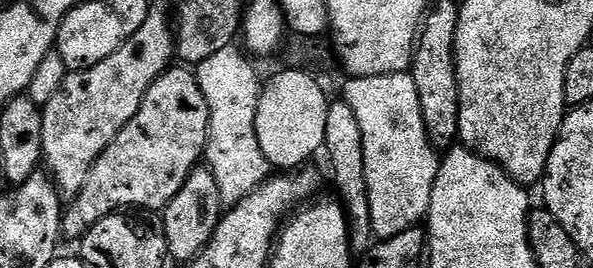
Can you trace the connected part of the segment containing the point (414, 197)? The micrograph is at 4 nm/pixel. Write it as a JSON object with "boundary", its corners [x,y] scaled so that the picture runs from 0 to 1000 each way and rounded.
{"boundary":[[[690,269],[590,284],[585,302],[573,358],[594,396],[594,425],[600,425],[614,515],[624,840],[637,896],[668,888],[668,873],[707,847],[723,810],[742,567],[722,515],[708,410],[708,351],[702,351],[702,306]]]}

